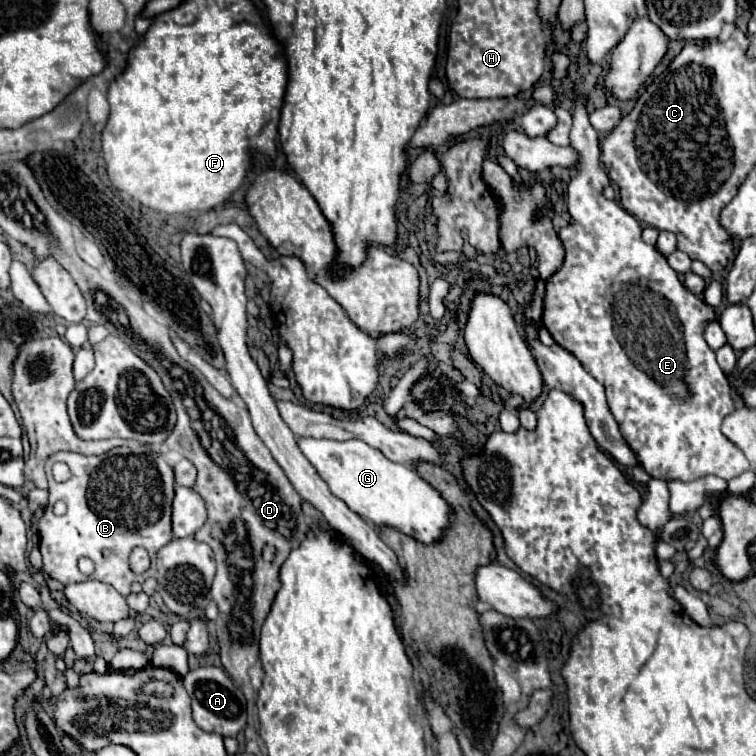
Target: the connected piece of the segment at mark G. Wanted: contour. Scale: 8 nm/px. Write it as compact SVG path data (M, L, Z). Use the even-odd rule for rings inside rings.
M299 440L305 458L315 466L329 490L353 512L371 520L375 526L391 526L425 544L441 538L449 524L449 504L413 468L387 460L379 450L357 440Z

